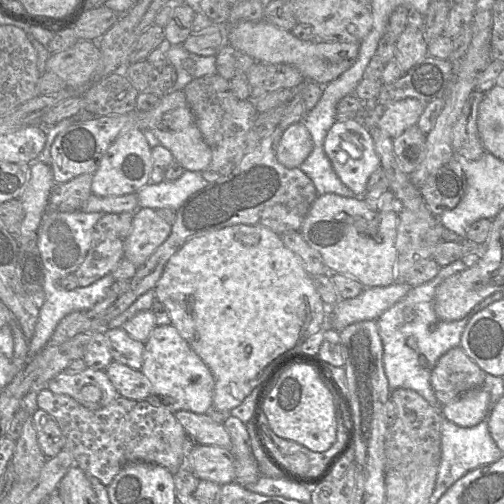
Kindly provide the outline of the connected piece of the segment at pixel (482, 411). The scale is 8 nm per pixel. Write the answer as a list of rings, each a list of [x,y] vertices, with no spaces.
[[[484,387],[464,393],[442,407],[444,418],[465,428],[478,425],[489,413],[490,394]]]

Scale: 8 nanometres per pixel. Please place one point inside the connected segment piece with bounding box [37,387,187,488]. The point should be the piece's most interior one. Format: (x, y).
(102, 441)

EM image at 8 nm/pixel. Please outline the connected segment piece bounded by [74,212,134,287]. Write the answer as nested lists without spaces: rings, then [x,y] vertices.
[[[106,213],[95,224],[91,246],[74,272],[79,287],[111,274],[124,258],[124,245],[132,230],[133,213]]]

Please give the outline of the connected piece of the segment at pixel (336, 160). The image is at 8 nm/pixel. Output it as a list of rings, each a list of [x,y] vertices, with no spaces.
[[[362,116],[336,120],[326,135],[324,149],[340,180],[355,195],[365,195],[368,179],[381,166],[381,162],[375,149],[373,137],[362,121]]]

